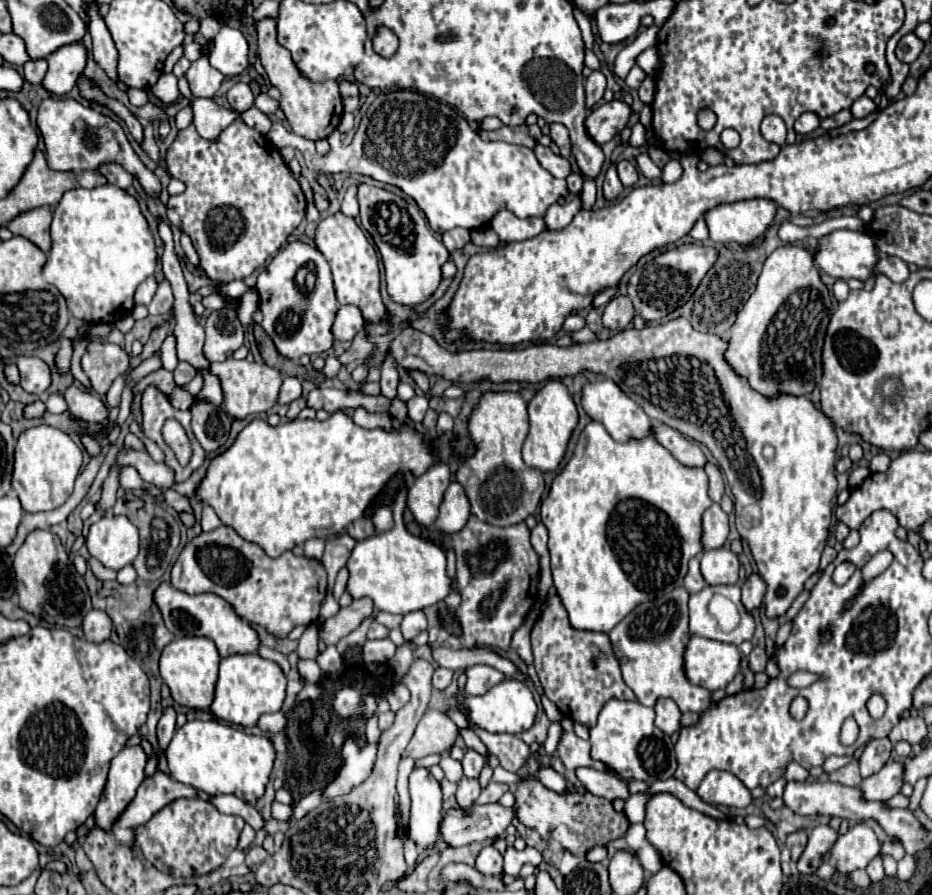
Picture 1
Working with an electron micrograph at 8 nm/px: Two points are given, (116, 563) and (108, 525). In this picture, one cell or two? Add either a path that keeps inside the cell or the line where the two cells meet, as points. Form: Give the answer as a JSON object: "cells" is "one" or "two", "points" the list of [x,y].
{"cells":"one","points":[[113,554]]}

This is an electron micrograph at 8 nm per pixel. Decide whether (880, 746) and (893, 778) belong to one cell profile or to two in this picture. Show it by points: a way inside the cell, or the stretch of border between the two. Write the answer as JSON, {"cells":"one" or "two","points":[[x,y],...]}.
{"cells":"two","points":[[861,780],[876,774],[892,759]]}

